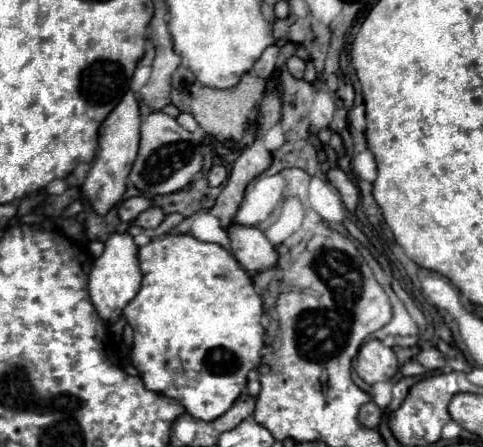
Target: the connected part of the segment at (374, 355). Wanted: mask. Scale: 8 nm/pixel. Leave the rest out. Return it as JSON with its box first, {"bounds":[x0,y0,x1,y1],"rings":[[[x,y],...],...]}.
{"bounds":[355,340,399,384],"rings":[[[369,340],[359,348],[355,370],[367,384],[387,382],[397,374],[399,362],[391,348],[383,346],[379,340]]]}

